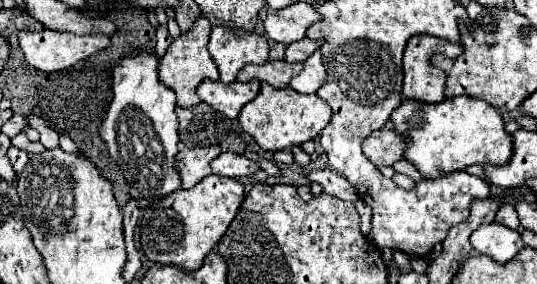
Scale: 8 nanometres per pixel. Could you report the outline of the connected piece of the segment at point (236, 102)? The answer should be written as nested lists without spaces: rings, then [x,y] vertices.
[[[202,81],[202,85],[198,85],[196,91],[200,99],[208,103],[212,109],[234,119],[238,117],[240,109],[258,95],[258,89],[260,81],[234,81],[230,85],[222,85],[222,81]]]

